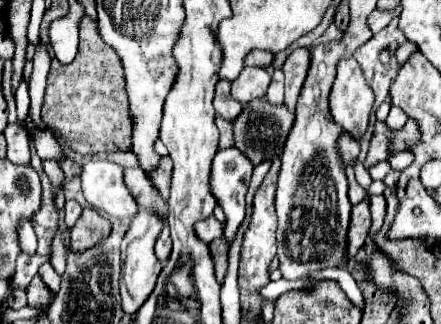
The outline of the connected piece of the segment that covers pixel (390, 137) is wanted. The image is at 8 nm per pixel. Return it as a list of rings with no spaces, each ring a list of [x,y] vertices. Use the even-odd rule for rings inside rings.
[[[409,119],[401,131],[389,131],[381,121],[377,121],[369,145],[369,155],[363,165],[373,167],[379,161],[387,161],[393,153],[405,151],[409,145],[417,143],[417,139],[419,129],[417,123],[413,123],[413,119]]]

